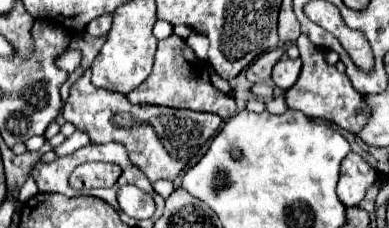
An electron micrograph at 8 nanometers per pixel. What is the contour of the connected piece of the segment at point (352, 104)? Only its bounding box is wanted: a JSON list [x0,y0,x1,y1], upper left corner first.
[284,36,368,132]

